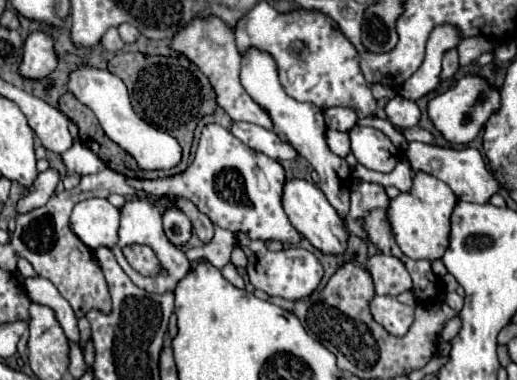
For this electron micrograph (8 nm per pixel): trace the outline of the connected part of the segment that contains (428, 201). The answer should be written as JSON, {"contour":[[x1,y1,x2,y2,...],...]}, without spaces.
{"contour":[[419,171,413,177,411,189,391,199,387,207,387,219,399,249,411,259,427,259,427,261,439,259,449,245,447,241,449,217,455,203,457,203,455,193,443,181,439,181,437,177,431,177,429,173]]}

